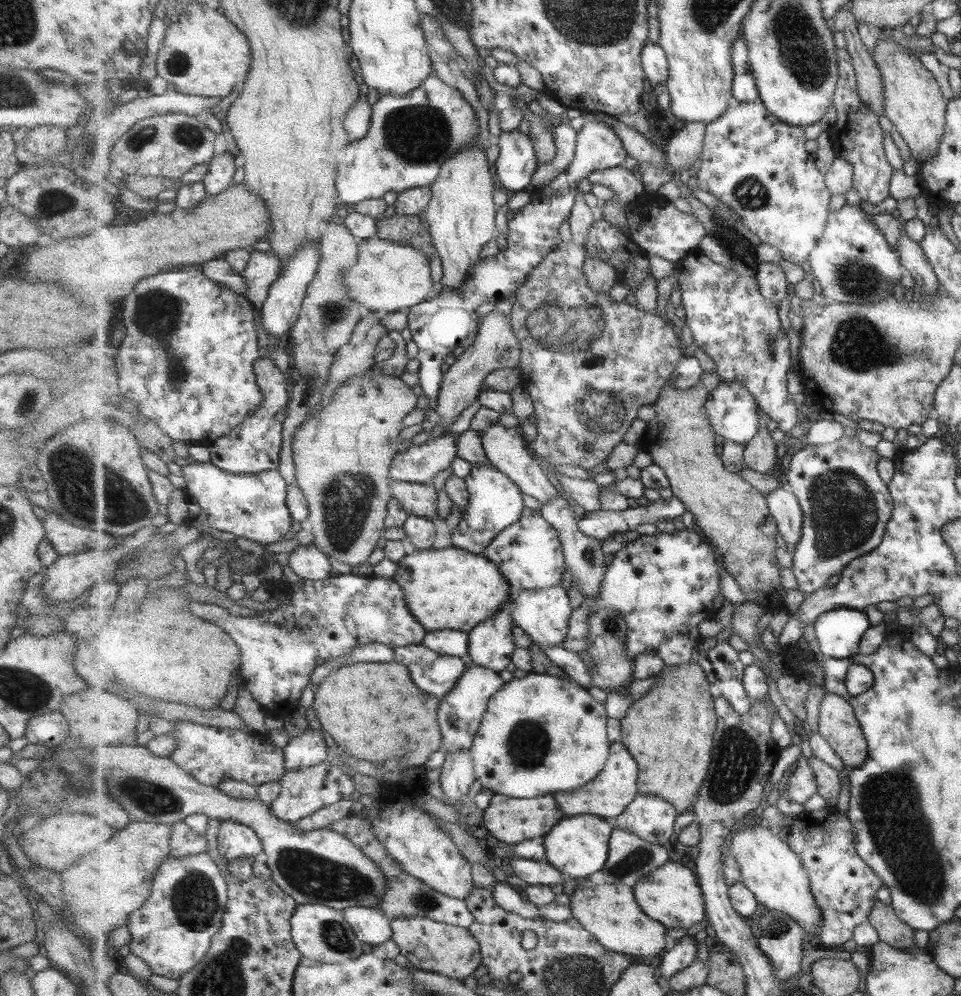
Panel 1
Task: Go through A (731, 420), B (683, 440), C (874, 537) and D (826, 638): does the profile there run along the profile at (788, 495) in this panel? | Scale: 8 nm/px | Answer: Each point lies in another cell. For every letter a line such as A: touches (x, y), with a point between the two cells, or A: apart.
A: apart
B: touches (772, 514)
C: touches (802, 512)
D: apart

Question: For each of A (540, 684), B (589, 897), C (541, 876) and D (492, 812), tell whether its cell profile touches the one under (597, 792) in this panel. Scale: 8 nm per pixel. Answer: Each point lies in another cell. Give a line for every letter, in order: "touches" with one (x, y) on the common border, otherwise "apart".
A: touches (588, 781)
B: apart
C: apart
D: touches (559, 805)

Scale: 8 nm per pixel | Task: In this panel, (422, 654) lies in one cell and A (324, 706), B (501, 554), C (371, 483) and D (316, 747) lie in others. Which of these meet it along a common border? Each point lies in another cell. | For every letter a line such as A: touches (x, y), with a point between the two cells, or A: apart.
A: touches (415, 683)
B: apart
C: apart
D: apart

